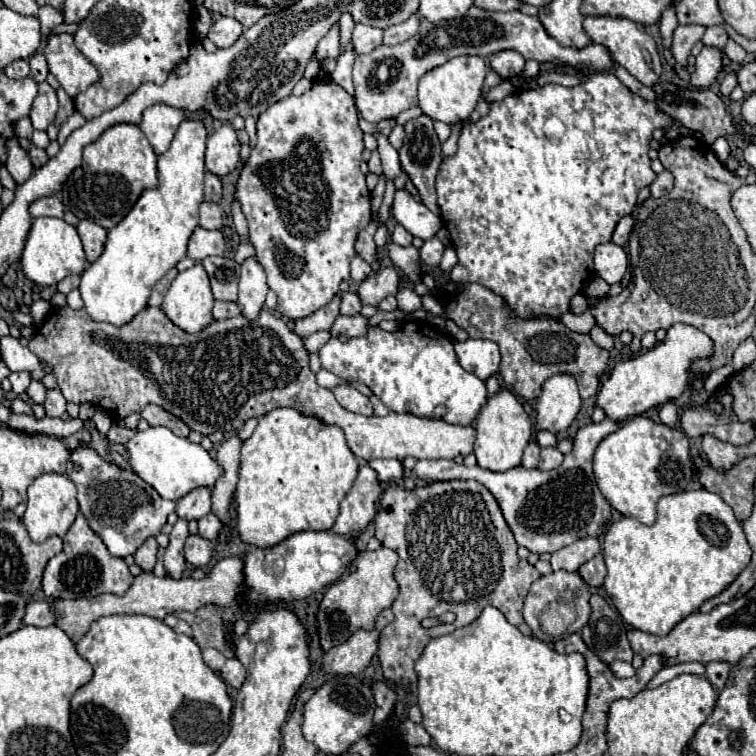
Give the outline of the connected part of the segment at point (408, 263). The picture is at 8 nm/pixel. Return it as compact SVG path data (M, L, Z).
M387 246L389 258L413 280L421 282L421 268L419 268L419 250L415 246L401 248L401 246Z

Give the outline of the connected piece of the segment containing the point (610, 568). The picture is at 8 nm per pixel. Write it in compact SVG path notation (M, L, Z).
M703 488L663 496L657 510L653 526L645 526L635 518L621 518L607 528L603 538L607 566L603 586L627 624L655 636L667 636L679 620L697 612L705 600L721 594L745 570L751 560L751 548L745 540L741 522L733 516L733 510L717 494Z

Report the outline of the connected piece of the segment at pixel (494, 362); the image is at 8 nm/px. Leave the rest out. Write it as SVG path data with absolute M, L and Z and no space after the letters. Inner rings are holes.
M467 338L463 342L455 342L455 352L459 356L459 364L481 380L487 380L499 370L499 346L491 340Z

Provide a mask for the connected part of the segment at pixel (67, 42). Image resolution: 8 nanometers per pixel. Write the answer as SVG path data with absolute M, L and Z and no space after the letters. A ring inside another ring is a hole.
M49 34L43 56L47 58L49 72L71 98L101 78L99 70L77 50L73 34Z

